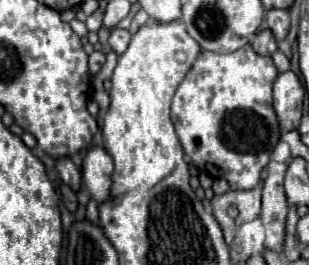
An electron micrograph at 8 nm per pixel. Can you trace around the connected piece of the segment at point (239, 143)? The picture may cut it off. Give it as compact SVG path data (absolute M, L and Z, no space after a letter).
M243 46L231 54L201 52L189 74L175 92L171 104L171 118L185 154L191 162L211 178L225 178L231 190L249 190L261 182L261 170L267 166L269 156L279 142L279 126L271 106L273 82L277 78L275 64L269 56L259 56L251 46Z

